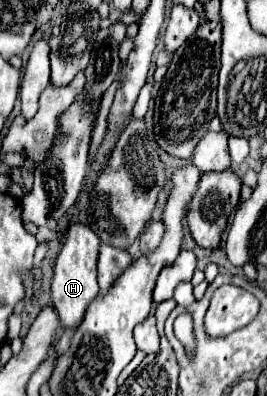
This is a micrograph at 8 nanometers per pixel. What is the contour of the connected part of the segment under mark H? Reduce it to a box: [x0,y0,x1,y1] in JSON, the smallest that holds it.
[52,222,100,328]

